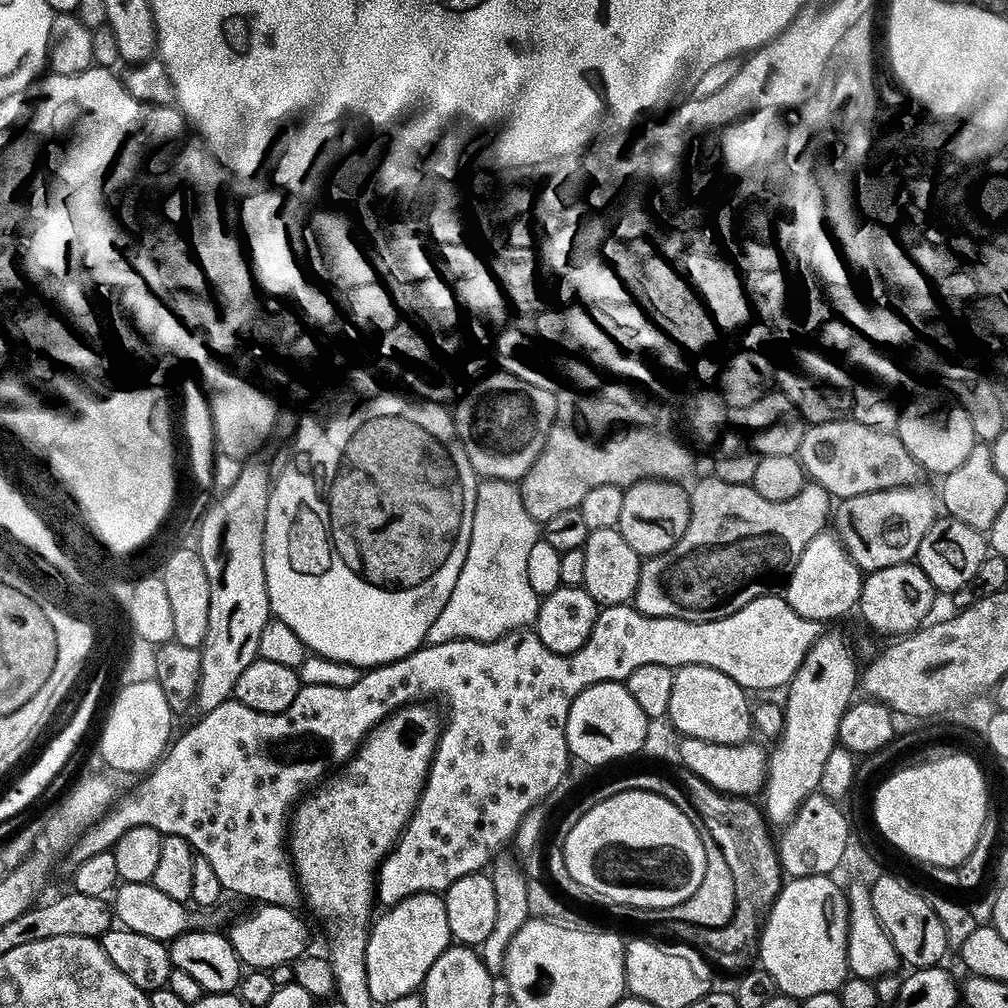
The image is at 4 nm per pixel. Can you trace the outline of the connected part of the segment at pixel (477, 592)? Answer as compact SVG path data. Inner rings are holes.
M481 479L476 485L476 505L474 506L474 522L470 546L466 550L466 562L458 574L458 582L454 582L454 594L450 594L450 602L434 618L434 626L430 633L433 644L443 640L496 640L507 632L519 632L535 625L536 615L540 609L541 597L530 586L530 578L526 578L526 561L534 542L538 538L538 521L526 514L526 506L522 502L519 483L511 480Z

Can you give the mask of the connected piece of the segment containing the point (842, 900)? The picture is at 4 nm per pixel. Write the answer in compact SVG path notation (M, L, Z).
M797 876L781 887L772 911L762 925L758 941L759 963L774 978L777 989L801 1001L810 994L839 993L850 973L848 970L848 898L832 876Z

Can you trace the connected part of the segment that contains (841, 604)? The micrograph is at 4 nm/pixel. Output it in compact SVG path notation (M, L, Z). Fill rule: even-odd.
M825 530L812 539L806 550L802 550L798 562L786 577L782 595L795 612L802 614L802 618L827 622L836 620L857 607L861 581L861 570L845 552L840 539L831 531Z

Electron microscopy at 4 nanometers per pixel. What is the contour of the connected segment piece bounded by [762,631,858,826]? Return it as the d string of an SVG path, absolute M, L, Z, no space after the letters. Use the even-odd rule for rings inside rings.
M825 631L820 635L817 640L814 642L814 646L810 648L806 654L806 658L802 662L802 666L798 666L798 670L794 674L792 683L787 685L786 693L788 692L788 701L783 701L784 709L784 729L781 731L781 734L776 745L776 749L771 749L769 758L768 758L768 775L765 779L764 786L762 789L762 811L769 821L773 825L780 824L779 826L787 825L788 821L792 819L793 814L798 810L798 806L804 801L808 795L812 792L817 791L820 786L820 779L822 778L822 766L826 766L826 758L830 758L830 750L837 747L838 741L837 736L839 734L839 720L843 718L843 714L849 708L849 705L853 703L855 692L858 692L858 668L856 672L856 660L852 657L852 648L839 636L836 632Z

